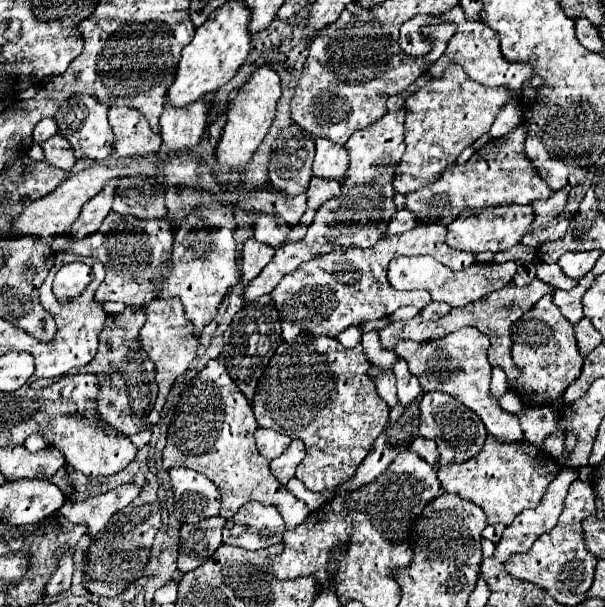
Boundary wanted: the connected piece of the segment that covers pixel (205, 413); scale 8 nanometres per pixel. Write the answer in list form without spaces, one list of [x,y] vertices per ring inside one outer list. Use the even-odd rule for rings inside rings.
[[[211,359],[205,365],[205,369],[201,369],[197,373],[197,377],[183,389],[183,393],[179,397],[179,403],[175,407],[173,419],[171,419],[169,429],[167,429],[167,445],[163,449],[163,467],[165,469],[189,467],[197,473],[203,473],[207,479],[211,479],[217,485],[219,493],[221,493],[221,517],[225,517],[225,519],[233,519],[233,515],[239,511],[241,505],[245,505],[249,501],[259,501],[263,505],[277,507],[281,517],[285,517],[287,529],[295,529],[297,525],[301,525],[301,521],[305,521],[305,517],[309,515],[309,509],[303,501],[295,499],[271,475],[269,461],[265,457],[261,457],[257,447],[255,447],[255,437],[253,437],[255,429],[257,429],[257,421],[255,421],[255,415],[251,411],[249,401],[237,389],[237,385],[231,381],[223,361],[221,359]]]

